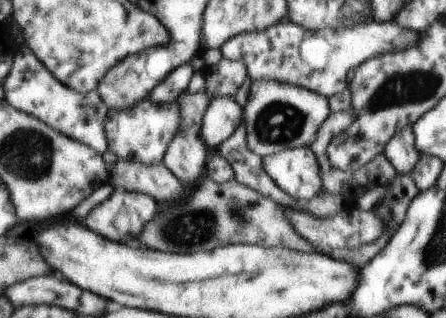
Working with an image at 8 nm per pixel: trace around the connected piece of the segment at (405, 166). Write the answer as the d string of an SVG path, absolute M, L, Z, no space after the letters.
M407 127L399 132L389 142L384 154L392 161L398 174L409 175L415 171L422 154L417 148L413 127Z

